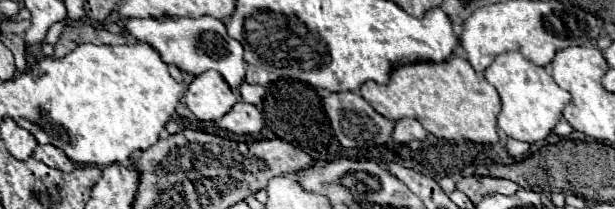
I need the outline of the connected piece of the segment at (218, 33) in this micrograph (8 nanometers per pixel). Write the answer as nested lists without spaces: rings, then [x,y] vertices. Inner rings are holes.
[[[202,16],[202,18],[144,18],[144,20],[124,20],[126,22],[126,32],[130,32],[134,38],[148,42],[152,48],[156,48],[162,54],[162,60],[166,64],[176,64],[180,70],[190,72],[194,76],[206,72],[206,70],[216,70],[222,74],[222,78],[228,82],[230,88],[238,88],[244,82],[244,50],[242,44],[234,38],[228,36],[226,26],[212,18],[212,16]]]

